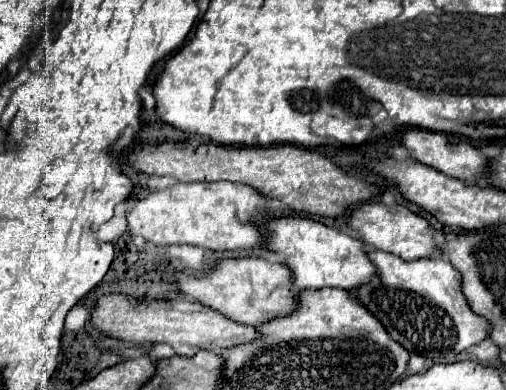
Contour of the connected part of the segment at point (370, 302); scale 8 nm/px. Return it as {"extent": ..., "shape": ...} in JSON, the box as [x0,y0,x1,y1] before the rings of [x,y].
{"extent":[350,250,488,358],"shape":[[[382,250],[368,252],[368,258],[376,266],[376,276],[350,292],[384,324],[392,340],[402,344],[410,354],[438,358],[448,350],[462,352],[488,338],[486,320],[472,312],[460,288],[460,272],[446,258],[406,262]]]}

